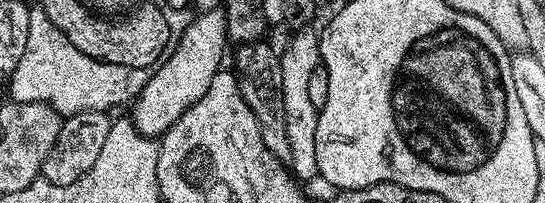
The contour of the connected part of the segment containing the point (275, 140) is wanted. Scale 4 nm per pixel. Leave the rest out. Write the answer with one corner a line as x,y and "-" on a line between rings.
253,42
239,45
236,51
236,65
234,71
236,82
240,86
240,93
250,106
254,118
260,124
262,142
266,142
266,150
274,154
274,158
281,162
291,161
290,138
286,135
286,106
282,98
282,66
281,53
275,52
265,42

